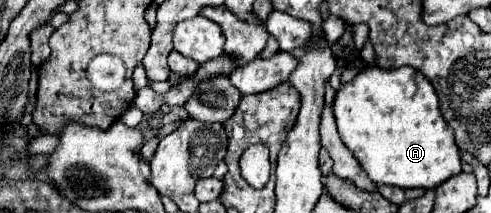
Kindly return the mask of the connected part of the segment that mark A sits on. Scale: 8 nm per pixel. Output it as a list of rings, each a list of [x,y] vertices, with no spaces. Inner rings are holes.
[[[364,68],[352,82],[342,84],[334,98],[334,116],[342,142],[352,150],[362,170],[370,174],[374,184],[398,186],[398,188],[436,188],[444,180],[462,172],[460,150],[454,142],[450,126],[444,122],[438,96],[430,80],[416,68]]]

